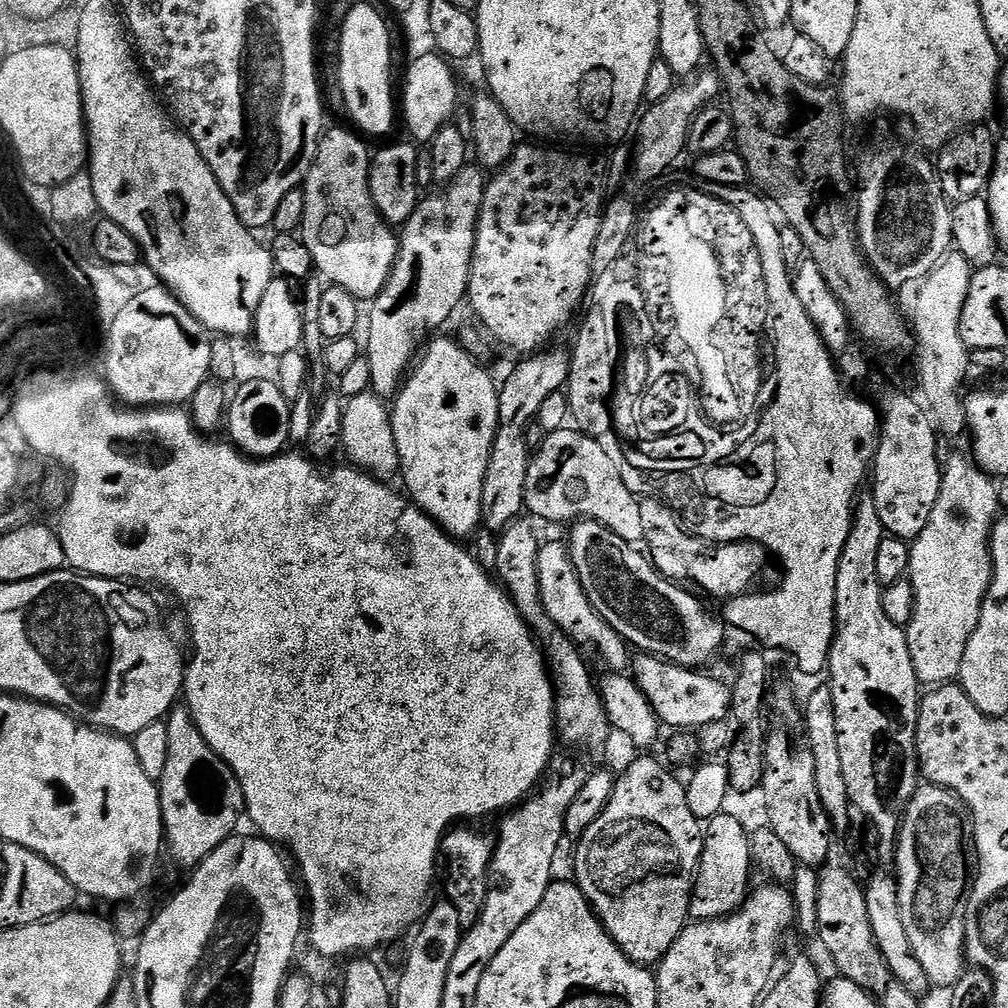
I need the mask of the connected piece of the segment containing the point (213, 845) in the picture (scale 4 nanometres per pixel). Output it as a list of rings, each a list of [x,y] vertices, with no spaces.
[[[177,706],[166,717],[170,734],[170,755],[166,757],[166,770],[160,775],[160,809],[164,819],[166,852],[187,870],[195,869],[216,849],[223,840],[237,831],[236,823],[245,811],[244,795],[240,783],[230,766],[202,738],[198,726],[193,722],[187,707]]]

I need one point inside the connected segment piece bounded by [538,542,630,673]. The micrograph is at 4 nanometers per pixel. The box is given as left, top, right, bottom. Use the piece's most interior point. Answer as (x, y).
(564, 601)

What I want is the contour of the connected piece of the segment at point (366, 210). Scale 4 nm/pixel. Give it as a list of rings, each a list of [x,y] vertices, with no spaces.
[[[329,127],[320,137],[316,160],[308,171],[308,178],[302,189],[305,196],[305,214],[302,225],[302,239],[310,250],[312,263],[317,273],[328,279],[329,285],[346,290],[361,302],[371,302],[386,286],[388,275],[396,261],[398,236],[391,232],[372,197],[370,187],[370,151],[359,140],[355,131]]]

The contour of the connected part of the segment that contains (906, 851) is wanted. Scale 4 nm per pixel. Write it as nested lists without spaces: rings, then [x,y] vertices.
[[[921,783],[910,798],[894,841],[896,893],[902,927],[910,938],[914,958],[922,962],[929,985],[951,989],[966,971],[963,931],[952,932],[962,897],[970,884],[970,860],[964,857],[966,824],[960,821],[962,805],[950,790]]]

